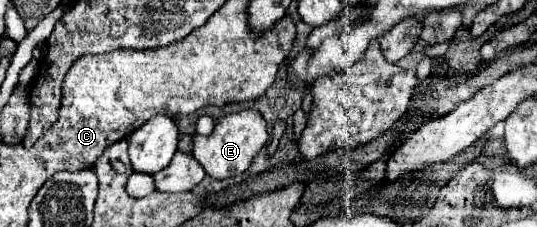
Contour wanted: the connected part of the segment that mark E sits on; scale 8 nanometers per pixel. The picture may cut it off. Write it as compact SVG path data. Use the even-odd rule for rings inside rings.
M240 110L218 118L212 134L208 136L194 134L192 154L202 164L208 176L222 180L222 178L242 174L266 142L268 142L268 122L262 118L262 114L258 110Z

